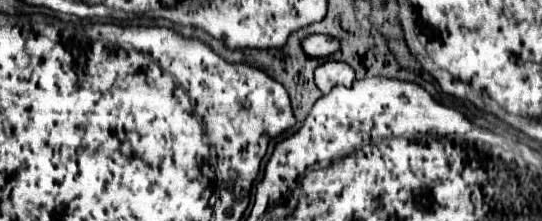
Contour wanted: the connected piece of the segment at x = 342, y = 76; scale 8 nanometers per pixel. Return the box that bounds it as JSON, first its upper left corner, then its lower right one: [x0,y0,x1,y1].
[315,62,355,94]

